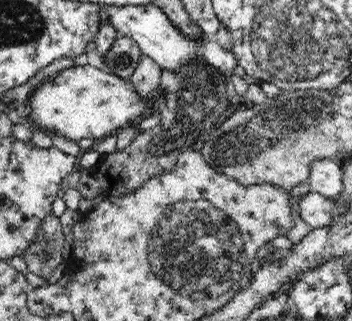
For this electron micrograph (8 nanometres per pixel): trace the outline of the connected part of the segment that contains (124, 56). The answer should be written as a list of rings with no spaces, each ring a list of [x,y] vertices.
[[[119,35],[114,40],[111,50],[105,55],[101,70],[121,78],[131,78],[139,66],[142,54],[144,53],[136,41]]]

